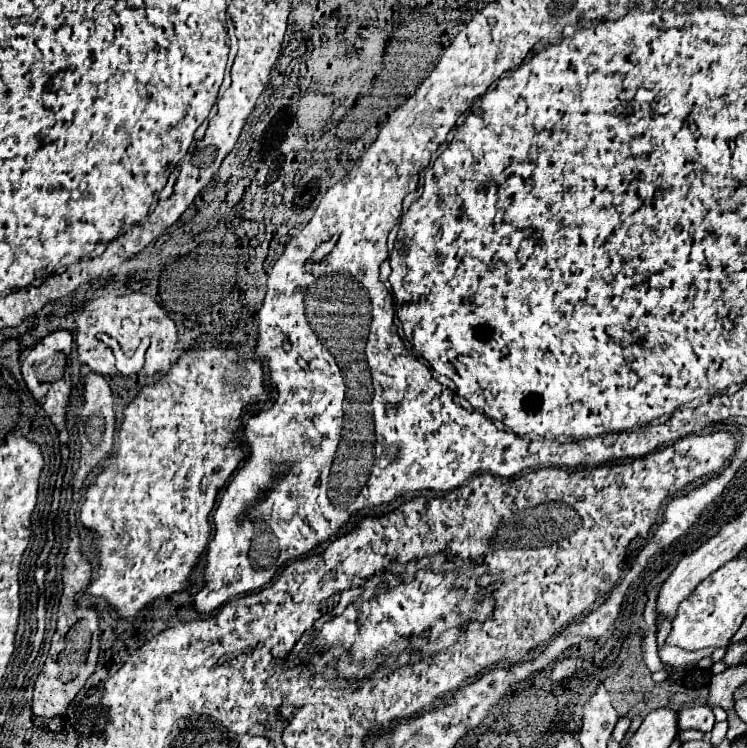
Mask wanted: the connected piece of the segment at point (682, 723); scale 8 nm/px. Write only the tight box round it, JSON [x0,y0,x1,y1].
[677,706,715,732]

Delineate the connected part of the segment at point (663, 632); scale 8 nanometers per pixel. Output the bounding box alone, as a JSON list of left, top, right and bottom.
[657,618,671,648]

